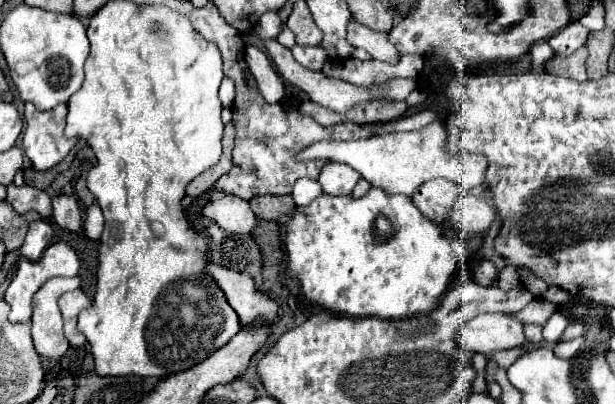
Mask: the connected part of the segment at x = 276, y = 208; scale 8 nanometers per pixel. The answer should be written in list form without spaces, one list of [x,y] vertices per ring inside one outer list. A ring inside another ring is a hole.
[[[259,195],[249,201],[257,219],[279,221],[285,213],[291,211],[293,199],[291,195]]]

